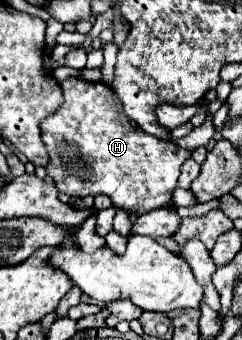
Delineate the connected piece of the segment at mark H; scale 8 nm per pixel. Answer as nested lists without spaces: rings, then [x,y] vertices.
[[[68,77],[66,81],[60,83],[60,87],[64,91],[64,105],[60,107],[58,113],[50,115],[42,123],[42,139],[50,155],[46,171],[54,179],[58,191],[70,197],[86,197],[86,195],[96,197],[102,193],[112,199],[114,207],[136,217],[168,205],[172,201],[172,191],[178,187],[180,167],[192,153],[188,149],[178,147],[172,141],[156,139],[140,131],[140,127],[136,127],[136,123],[132,123],[132,119],[124,115],[120,99],[106,83],[102,81],[90,83],[78,77]]]

